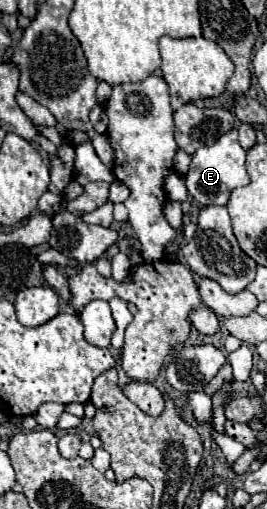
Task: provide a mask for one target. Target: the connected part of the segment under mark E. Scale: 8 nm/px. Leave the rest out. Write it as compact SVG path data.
M238 130L220 136L214 144L202 146L192 156L192 164L186 178L186 186L190 196L200 202L202 206L226 206L230 192L236 186L246 186L250 182L250 176L246 172L246 150L238 142Z

